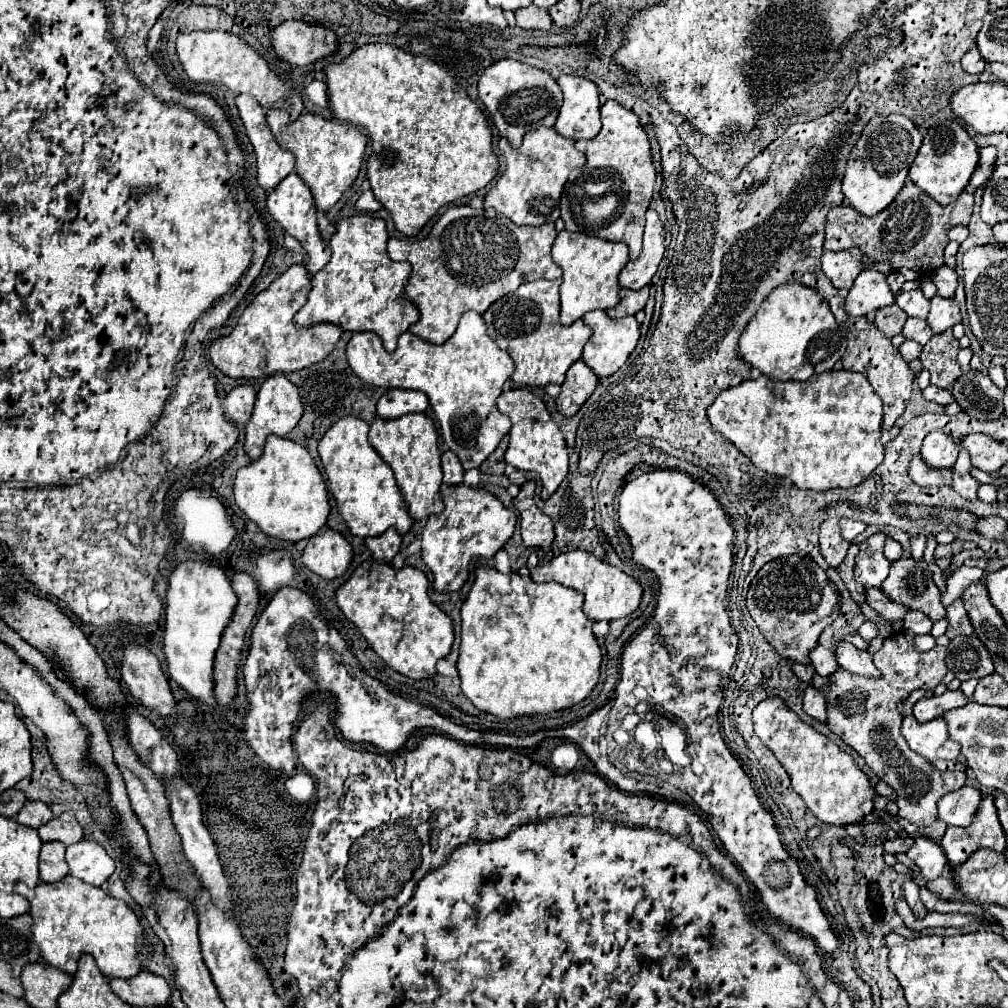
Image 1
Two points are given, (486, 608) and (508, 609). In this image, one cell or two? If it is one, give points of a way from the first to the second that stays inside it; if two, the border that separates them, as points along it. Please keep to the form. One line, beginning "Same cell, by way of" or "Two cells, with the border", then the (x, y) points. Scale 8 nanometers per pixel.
Same cell, by way of (492, 606)

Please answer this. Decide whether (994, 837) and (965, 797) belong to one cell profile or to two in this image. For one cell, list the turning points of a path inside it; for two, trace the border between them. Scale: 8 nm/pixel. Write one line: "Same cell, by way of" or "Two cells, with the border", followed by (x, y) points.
Two cells, with the border (947, 825), (963, 827), (969, 826), (973, 822), (974, 814), (977, 814), (977, 809), (978, 806), (981, 805), (981, 799), (983, 796)

